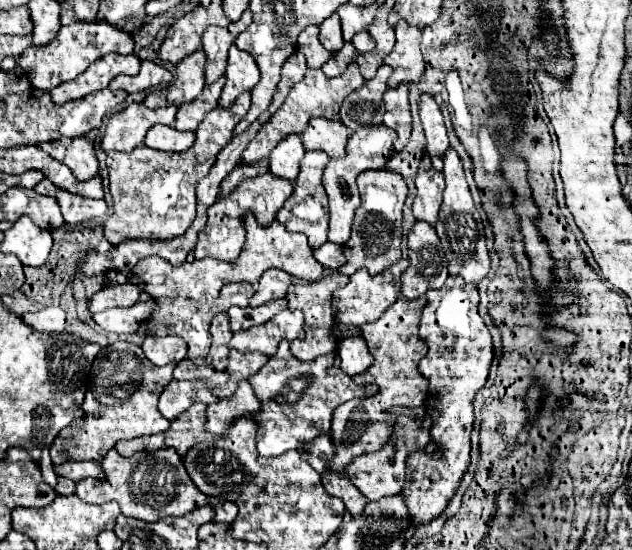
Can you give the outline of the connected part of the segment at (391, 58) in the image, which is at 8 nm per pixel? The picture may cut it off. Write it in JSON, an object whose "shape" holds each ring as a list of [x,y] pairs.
{"shape":[[[399,20],[395,32],[397,44],[383,60],[393,68],[393,74],[387,80],[389,88],[397,88],[403,83],[419,82],[425,72],[425,60],[421,54],[421,30]]]}

